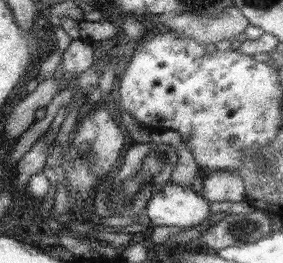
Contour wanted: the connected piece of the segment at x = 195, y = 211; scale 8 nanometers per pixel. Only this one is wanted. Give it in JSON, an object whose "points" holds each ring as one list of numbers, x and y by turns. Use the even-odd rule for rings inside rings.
{"points":[[171,181,161,189,152,189,143,213,151,219,152,225,183,229,195,227,211,215,210,202,202,194]]}

